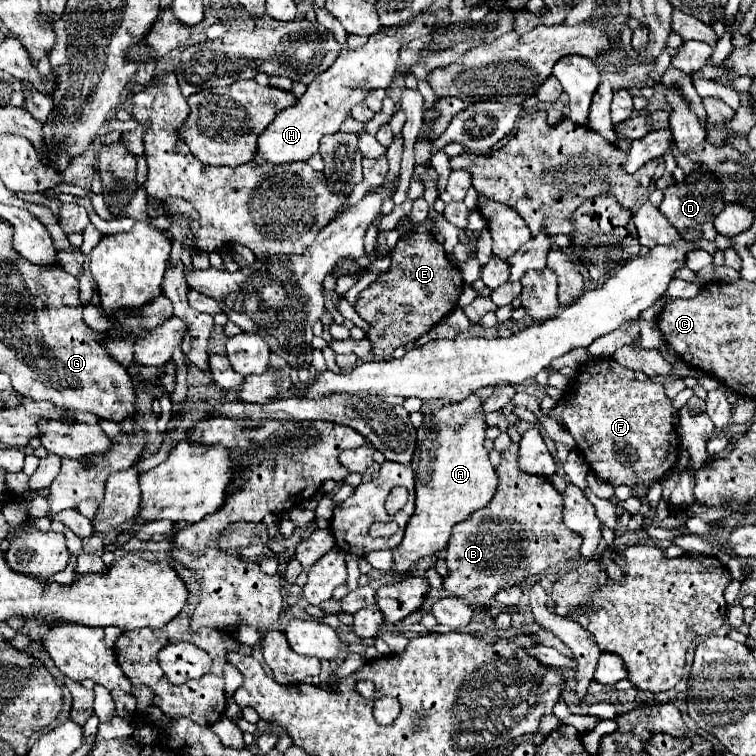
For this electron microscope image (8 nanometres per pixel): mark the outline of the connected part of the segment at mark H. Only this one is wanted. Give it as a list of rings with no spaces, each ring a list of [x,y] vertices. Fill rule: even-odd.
[[[325,8],[315,10],[317,12],[317,22],[325,28],[325,32],[331,32],[333,38],[339,42],[339,56],[333,62],[331,68],[325,72],[317,74],[315,80],[307,86],[307,92],[299,98],[299,102],[291,108],[285,108],[283,112],[277,114],[277,118],[271,122],[271,126],[259,136],[259,148],[255,158],[257,160],[269,160],[273,164],[283,164],[283,162],[297,162],[297,160],[309,160],[317,148],[319,140],[325,134],[333,134],[339,130],[341,122],[349,118],[349,112],[355,104],[363,102],[365,94],[357,92],[367,92],[375,88],[389,88],[393,74],[395,74],[395,64],[397,64],[397,50],[399,44],[403,44],[403,38],[417,38],[423,34],[429,34],[433,26],[437,24],[437,18],[433,14],[419,14],[411,22],[403,22],[399,26],[389,26],[381,34],[375,34],[367,40],[367,44],[351,50],[347,42],[343,42],[343,28],[341,24],[327,16],[329,12]]]

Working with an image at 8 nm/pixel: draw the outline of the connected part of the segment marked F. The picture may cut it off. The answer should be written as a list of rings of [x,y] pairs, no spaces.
[[[613,358],[581,368],[573,384],[573,398],[559,400],[557,408],[551,412],[551,418],[559,420],[571,432],[591,470],[613,488],[621,484],[629,488],[645,484],[645,494],[639,494],[639,498],[645,498],[649,488],[675,466],[675,426],[671,418],[671,400],[667,398],[663,384],[651,382],[639,370],[623,368]]]

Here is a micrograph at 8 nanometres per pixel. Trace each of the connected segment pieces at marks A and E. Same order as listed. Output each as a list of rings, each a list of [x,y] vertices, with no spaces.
[[[475,394],[457,404],[425,414],[411,460],[417,490],[415,512],[407,524],[403,542],[393,550],[391,570],[395,574],[407,574],[421,558],[435,556],[445,550],[449,546],[453,526],[491,502],[497,488],[497,476],[493,464],[489,462],[489,452],[483,446],[485,430],[485,414],[481,410],[481,400]]]
[[[431,232],[405,234],[391,252],[391,270],[359,294],[355,312],[371,326],[365,332],[365,338],[371,342],[373,354],[377,358],[385,358],[387,354],[393,354],[395,348],[427,334],[457,306],[461,292],[461,272],[447,260],[445,250],[435,236]]]

